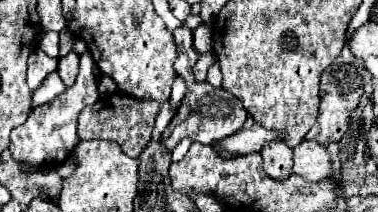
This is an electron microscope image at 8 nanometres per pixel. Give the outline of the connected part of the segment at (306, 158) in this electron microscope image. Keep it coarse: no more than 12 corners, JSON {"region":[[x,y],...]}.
{"region":[[316,141],[294,149],[292,173],[308,181],[330,177],[330,155]]}

